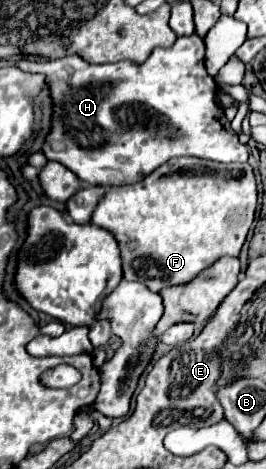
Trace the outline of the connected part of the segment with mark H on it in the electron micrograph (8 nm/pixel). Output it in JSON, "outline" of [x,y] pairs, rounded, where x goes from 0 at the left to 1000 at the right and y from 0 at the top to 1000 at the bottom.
{"outline":[[[744,72],[684,77],[639,102],[579,102],[534,136],[474,128],[436,136],[331,136],[301,119],[248,119],[226,128],[75,128],[68,145],[83,154],[158,154],[188,171],[173,188],[195,209],[195,264],[158,307],[158,328],[180,341],[248,350],[248,358],[338,397],[519,388],[662,333],[737,333],[835,350],[932,341],[925,311],[902,307],[842,235],[812,222],[812,179],[767,145],[767,90]]]}

